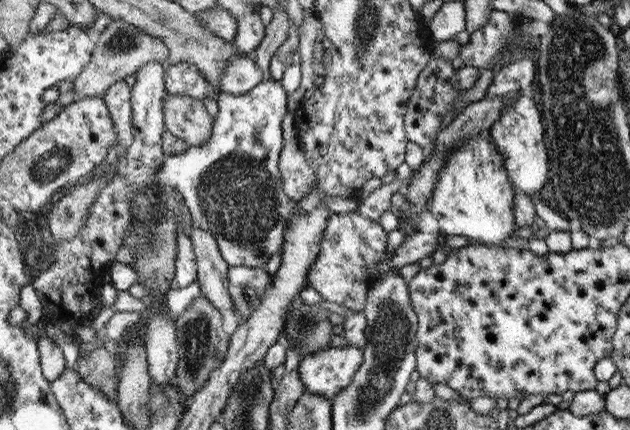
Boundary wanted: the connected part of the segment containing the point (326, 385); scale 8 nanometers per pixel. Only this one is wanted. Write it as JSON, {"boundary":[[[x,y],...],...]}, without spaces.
{"boundary":[[[348,344],[342,347],[329,347],[318,353],[309,353],[300,360],[297,370],[299,371],[300,381],[305,387],[305,391],[316,393],[333,399],[345,387],[351,385],[355,373],[363,365],[363,350],[360,347]]]}

